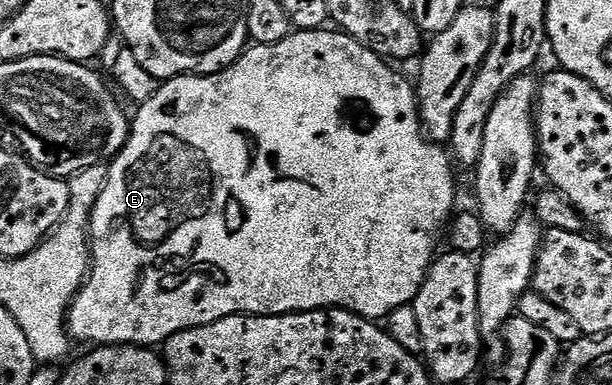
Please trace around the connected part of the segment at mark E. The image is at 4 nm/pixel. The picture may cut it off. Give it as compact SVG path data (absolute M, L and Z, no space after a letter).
M295 30L295 31L292 31L292 33L291 33L291 35L289 35L289 36L287 36L287 37L286 37L286 38L284 38L284 39L283 39L283 40L282 40L282 41L281 41L281 42L277 42L277 43L276 43L276 44L255 44L255 45L254 45L254 46L251 46L251 47L248 47L248 48L247 48L247 49L246 49L246 51L244 51L244 53L243 53L243 55L242 55L242 56L240 56L240 57L239 57L239 59L238 59L238 60L236 60L236 61L235 61L235 63L233 63L233 64L231 64L231 65L230 65L230 66L228 66L228 68L225 68L225 69L223 69L223 71L221 71L221 72L213 72L213 73L211 73L211 75L210 75L210 76L193 76L193 75L190 75L190 74L188 74L188 75L185 75L185 76L177 76L177 77L175 77L175 79L174 79L174 80L168 80L168 81L166 81L166 82L163 82L163 83L160 83L160 85L159 85L159 89L158 89L158 90L157 90L157 94L153 94L153 98L149 98L149 99L148 99L148 100L146 100L146 101L145 101L145 102L144 102L144 104L141 104L141 105L138 105L138 108L137 108L137 111L139 111L139 113L137 113L137 114L136 114L136 116L135 116L135 113L134 113L134 116L133 116L133 119L132 119L132 120L131 120L131 134L130 134L130 136L128 136L128 137L127 137L127 141L126 141L126 142L125 142L125 146L124 146L124 147L123 147L123 149L121 149L121 150L120 150L120 152L119 152L119 153L118 153L118 154L117 154L117 155L116 155L116 156L115 156L115 159L114 159L114 160L112 160L112 161L110 161L110 164L109 164L109 167L108 167L108 170L107 170L107 181L106 181L106 182L105 182L105 186L104 186L104 187L103 187L103 189L102 189L102 190L101 190L101 194L100 194L100 195L99 195L99 197L98 197L98 198L97 198L97 206L96 206L96 207L95 207L95 209L94 209L94 210L93 210L93 214L92 214L92 215L91 215L91 231L90 231L90 233L89 233L89 243L90 243L90 246L91 246L91 266L90 266L90 269L89 269L89 275L88 275L88 277L87 277L87 279L86 279L86 281L85 281L85 283L84 283L84 285L83 285L83 287L82 287L82 288L80 288L80 290L79 290L79 292L78 292L78 294L77 294L77 295L75 295L75 298L74 298L74 300L72 300L72 302L71 302L71 311L70 311L70 312L68 312L68 313L67 313L67 322L66 322L66 325L65 325L65 328L66 328L66 331L67 331L67 332L68 332L68 333L69 333L69 336L70 336L70 339L71 339L71 340L72 340L72 341L75 341L75 342L76 342L76 340L92 340L92 342L93 342L93 343L92 343L92 345L95 345L95 346L114 346L114 345L116 345L116 344L134 344L134 345L136 345L136 346L162 346L162 345L164 345L164 344L166 344L166 343L167 343L167 340L168 340L168 339L169 339L169 338L170 338L170 337L171 337L171 336L172 336L172 335L173 335L173 334L177 334L177 333L178 333L178 332L184 332L184 331L185 331L185 330L189 330L189 329L190 329L190 328L200 328L200 326L201 326L201 325L202 325L202 324L212 324L212 323L213 323L213 322L217 322L217 321L218 321L218 320L220 320L220 319L221 319L221 318L229 318L229 317L230 317L230 316L238 316L238 315L240 315L240 314L242 314L242 315L245 315L245 316L288 316L288 315L289 315L289 314L293 314L293 313L294 313L294 312L313 312L313 311L316 311L316 310L318 310L318 309L321 309L321 308L343 308L343 309L344 309L344 310L345 310L345 311L347 311L347 312L355 312L355 313L356 313L356 314L358 314L358 316L363 316L363 317L364 317L364 318L366 318L366 319L367 319L367 320L369 320L369 321L372 321L372 322L379 322L379 321L382 321L382 320L383 320L383 319L384 319L384 318L386 318L386 316L387 316L387 315L388 315L388 314L389 314L389 313L390 313L390 312L392 312L392 311L393 311L393 310L397 310L397 309L398 309L398 308L400 308L400 307L401 307L401 306L405 306L405 305L406 305L406 304L411 304L411 303L412 303L412 301L414 301L414 298L415 298L415 296L416 296L416 295L417 295L417 294L418 294L418 293L419 293L419 291L420 291L420 290L421 290L421 286L422 286L422 285L423 285L423 280L424 280L424 279L425 279L425 277L426 277L426 276L427 276L427 272L428 272L428 271L429 271L429 270L430 270L430 268L431 268L431 262L432 262L432 260L434 260L434 259L435 259L435 257L436 257L436 255L437 255L437 249L435 249L435 235L437 235L437 234L438 234L438 232L439 232L439 235L440 235L440 232L441 232L441 229L442 229L442 228L443 228L443 227L444 227L444 225L446 225L446 224L447 224L447 223L448 223L448 220L449 220L449 217L450 217L450 216L451 216L451 215L452 215L452 212L453 212L453 209L454 209L454 208L455 208L455 207L456 207L456 205L455 205L455 206L454 206L454 204L455 204L455 176L454 176L454 174L453 174L453 173L451 173L451 168L452 168L452 169L453 169L453 160L452 160L452 157L451 157L451 156L450 156L450 155L449 155L449 152L448 152L448 149L447 149L447 148L446 148L446 147L444 147L444 145L442 145L442 144L437 144L437 143L434 143L434 142L432 142L432 141L431 141L431 140L430 140L430 139L428 139L428 137L427 137L427 136L426 136L426 135L425 135L425 133L424 133L424 130L423 130L423 126L422 126L422 123L421 123L421 121L420 121L420 119L419 119L419 101L418 101L418 99L417 99L417 92L416 92L416 89L415 89L415 88L414 88L414 87L413 87L413 84L412 84L412 81L411 81L411 84L410 84L410 82L409 82L409 81L407 81L407 80L406 80L406 78L405 78L405 77L403 77L403 76L402 76L402 74L401 74L401 73L399 73L399 72L394 72L394 70L393 70L393 69L391 69L391 68L394 68L394 67L392 67L392 65L391 65L391 64L390 64L390 63L388 63L388 61L386 61L386 60L384 60L384 59L383 59L383 57L381 57L381 56L379 56L379 55L378 55L378 54L376 54L376 52L375 52L375 51L374 51L374 50L373 50L373 49L372 49L372 48L367 48L367 47L366 47L366 46L364 46L364 44L362 44L362 43L361 43L361 42L357 42L357 41L356 41L356 40L354 40L354 39L353 39L353 37L351 37L351 36L347 36L347 35L345 35L345 33L343 33L343 32L340 32L340 31L338 31L338 30L330 30L330 31L331 31L331 32L327 32L327 31L328 31L328 30Z

